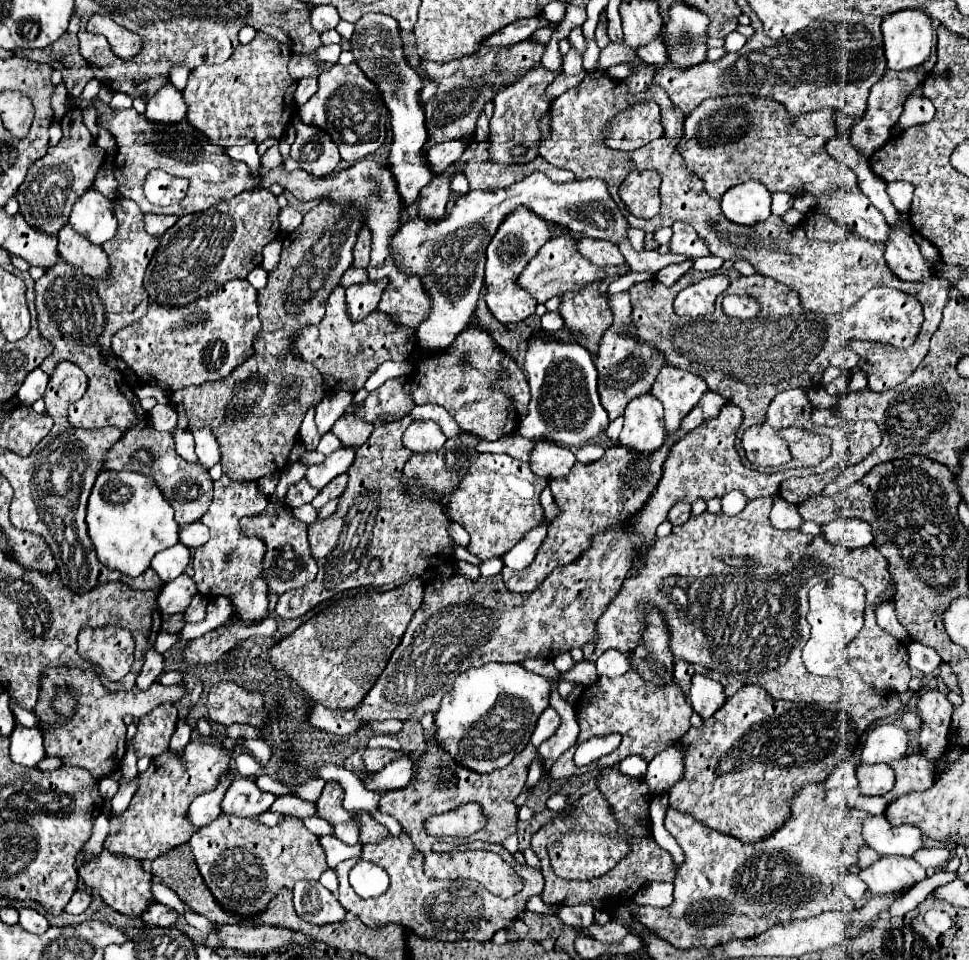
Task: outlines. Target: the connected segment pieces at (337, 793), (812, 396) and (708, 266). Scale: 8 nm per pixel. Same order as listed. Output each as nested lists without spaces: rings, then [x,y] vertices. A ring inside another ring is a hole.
[[[327,783],[317,801],[317,815],[329,823],[345,823],[351,813],[343,809],[343,787],[339,783]]]
[[[823,387],[809,389],[807,397],[813,407],[837,407],[839,405],[839,397],[831,397]]]
[[[707,255],[707,257],[693,261],[693,267],[699,271],[717,271],[721,265],[723,265],[723,261],[717,261],[715,255]]]

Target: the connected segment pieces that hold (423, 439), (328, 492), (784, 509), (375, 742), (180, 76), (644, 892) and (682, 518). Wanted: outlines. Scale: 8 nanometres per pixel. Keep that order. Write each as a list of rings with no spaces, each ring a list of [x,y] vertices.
[[[415,421],[403,433],[403,445],[413,453],[431,453],[439,451],[447,437],[435,421]]]
[[[343,473],[343,475],[339,475],[339,477],[335,477],[335,481],[331,481],[327,487],[323,487],[323,489],[319,491],[319,495],[311,501],[311,505],[313,505],[315,509],[321,509],[327,501],[337,499],[337,497],[343,493],[345,485],[347,485],[347,473]]]
[[[777,497],[771,509],[771,525],[775,529],[799,529],[803,523],[803,519],[797,513],[797,505]]]
[[[375,735],[369,739],[369,747],[383,747],[383,749],[391,749],[391,751],[399,751],[401,745],[395,737],[391,735]]]
[[[183,65],[175,67],[175,69],[171,71],[171,81],[173,81],[175,89],[183,91],[183,89],[185,89],[185,85],[187,85],[187,67],[183,67]]]
[[[647,883],[633,897],[639,905],[669,907],[673,903],[673,883]]]
[[[679,501],[669,511],[669,517],[667,519],[671,521],[671,525],[683,525],[683,523],[687,523],[689,515],[691,515],[691,505],[685,503],[685,501]]]

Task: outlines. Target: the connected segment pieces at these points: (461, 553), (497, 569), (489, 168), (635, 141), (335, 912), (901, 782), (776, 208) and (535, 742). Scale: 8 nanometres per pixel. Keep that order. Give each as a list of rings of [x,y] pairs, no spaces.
[[[454,543],[453,545],[453,555],[454,558],[458,561],[466,561],[472,565],[479,566],[482,562],[479,558],[475,555],[468,552],[468,550],[460,545]]]
[[[497,557],[497,559],[489,559],[489,561],[483,561],[479,569],[481,569],[481,575],[483,575],[483,577],[493,577],[493,575],[501,573],[503,561],[501,561],[499,557]]]
[[[488,141],[471,143],[467,147],[468,149],[465,149],[461,161],[457,163],[461,173],[469,179],[471,189],[485,189],[485,191],[503,189],[511,183],[521,181],[523,177],[527,177],[535,171],[543,171],[551,181],[557,181],[557,183],[575,181],[571,171],[563,171],[563,175],[557,175],[557,173],[551,175],[553,167],[547,161],[543,161],[543,157],[537,157],[529,165],[491,163],[491,161],[487,161],[487,147],[489,147]]]
[[[637,101],[629,109],[617,113],[605,125],[603,145],[617,151],[631,151],[647,145],[663,135],[659,107],[655,101]]]
[[[297,881],[293,889],[293,905],[303,921],[323,925],[345,919],[345,909],[337,897],[319,881]]]
[[[909,755],[897,759],[891,763],[891,767],[895,771],[895,787],[885,795],[889,803],[911,791],[927,791],[935,781],[933,761],[923,755]]]
[[[773,193],[773,215],[783,215],[789,207],[793,207],[793,199],[795,197],[785,193]]]
[[[547,707],[547,711],[539,717],[539,723],[533,731],[533,737],[531,737],[531,745],[533,747],[539,747],[545,739],[549,739],[557,729],[559,729],[559,713],[553,709],[553,707]]]

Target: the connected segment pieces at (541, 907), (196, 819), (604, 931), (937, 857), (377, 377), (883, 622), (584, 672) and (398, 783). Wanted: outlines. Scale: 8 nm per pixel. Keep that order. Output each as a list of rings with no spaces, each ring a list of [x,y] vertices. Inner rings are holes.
[[[539,895],[539,896],[533,896],[528,899],[526,909],[540,914],[553,915],[555,914],[555,911],[557,911],[558,905],[556,905],[556,908],[555,906],[552,905],[547,906],[545,903],[543,903]]]
[[[231,769],[227,773],[221,775],[219,779],[219,785],[203,795],[199,795],[193,803],[191,803],[191,809],[189,809],[189,821],[195,825],[195,827],[205,827],[209,825],[211,821],[215,821],[215,817],[221,815],[221,799],[223,799],[223,793],[227,791],[227,785],[231,785],[233,781],[233,775],[231,775]]]
[[[609,921],[605,925],[591,923],[589,927],[581,929],[581,935],[595,937],[601,943],[619,943],[627,935],[627,929],[621,923],[617,923],[617,921]]]
[[[934,847],[930,849],[922,849],[915,853],[913,859],[919,863],[924,869],[935,868],[940,863],[948,860],[950,852],[945,847]]]
[[[386,361],[381,364],[377,370],[366,381],[364,388],[368,391],[374,391],[379,388],[385,381],[400,376],[409,376],[414,370],[414,366],[405,361],[394,362]]]
[[[883,603],[877,607],[877,623],[879,627],[883,627],[889,635],[893,635],[897,641],[901,643],[907,643],[909,635],[907,635],[907,629],[903,629],[903,625],[899,623],[897,619],[897,613],[895,613],[895,607],[891,603]]]
[[[581,661],[577,663],[567,675],[563,675],[567,681],[571,683],[581,683],[581,685],[593,685],[595,681],[599,681],[599,675],[597,675],[597,669],[593,663],[587,663],[587,661]]]
[[[405,755],[385,766],[377,775],[363,775],[363,783],[371,791],[388,791],[406,787],[412,775],[413,759]]]

